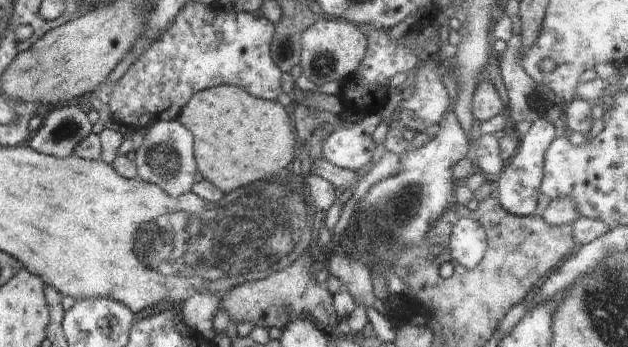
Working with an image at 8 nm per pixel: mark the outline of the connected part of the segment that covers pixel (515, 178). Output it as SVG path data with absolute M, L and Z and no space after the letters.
M544 119L537 120L529 128L529 132L520 138L518 150L509 166L505 166L498 180L499 205L510 214L518 216L532 216L538 205L540 187L544 176L544 155L551 142L555 140L555 126Z

